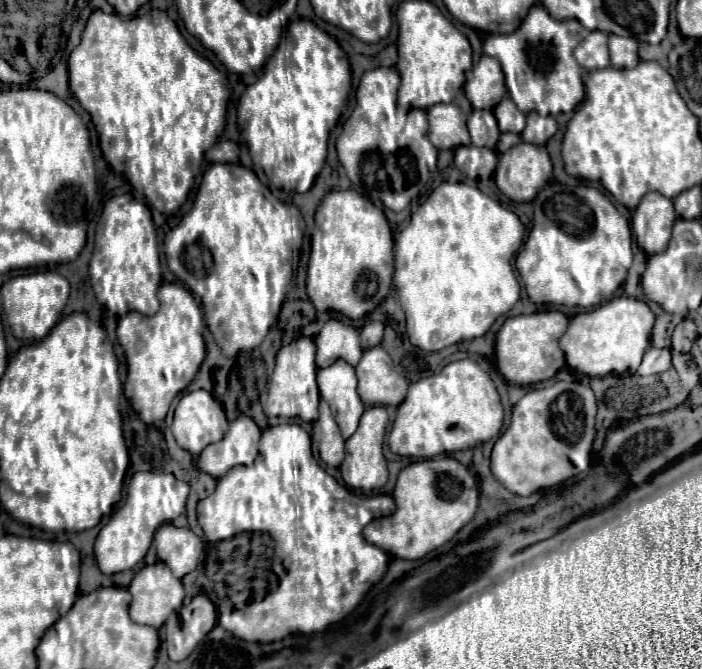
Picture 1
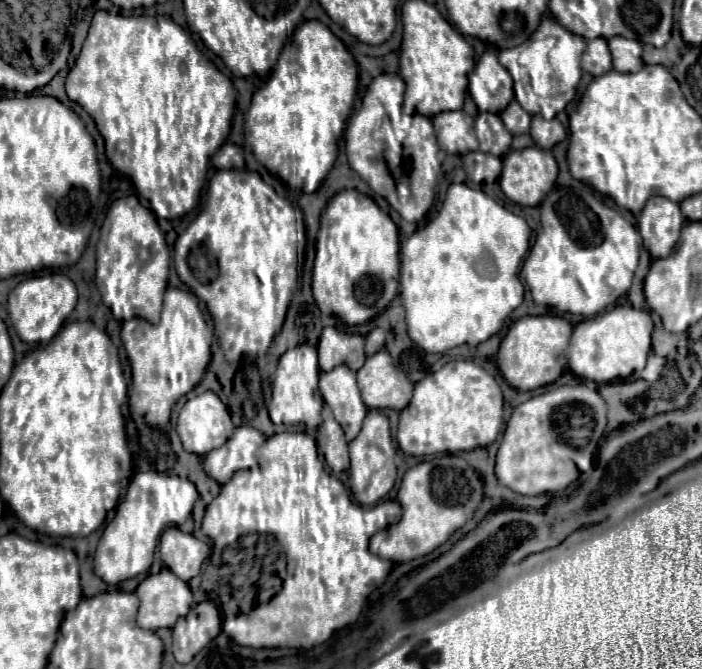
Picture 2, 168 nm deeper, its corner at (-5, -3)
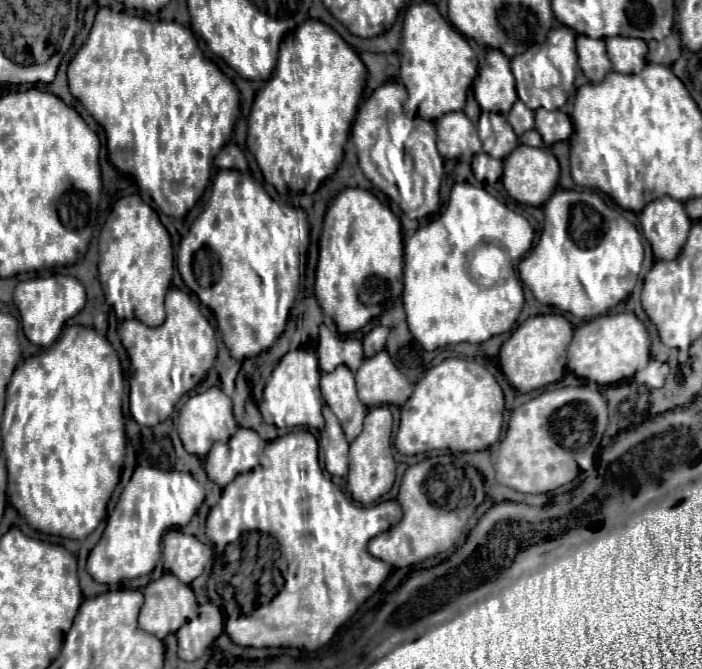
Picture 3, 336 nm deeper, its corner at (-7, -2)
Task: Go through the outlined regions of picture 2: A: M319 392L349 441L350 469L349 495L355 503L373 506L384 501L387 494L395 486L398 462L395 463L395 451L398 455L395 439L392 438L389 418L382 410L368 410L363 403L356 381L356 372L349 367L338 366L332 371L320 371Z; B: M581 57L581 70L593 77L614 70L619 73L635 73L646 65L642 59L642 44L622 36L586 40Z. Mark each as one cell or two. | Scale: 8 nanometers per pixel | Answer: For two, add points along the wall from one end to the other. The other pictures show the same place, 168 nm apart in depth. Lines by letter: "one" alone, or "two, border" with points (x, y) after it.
A: two, border (368, 410), (360, 430), (349, 441)
B: two, border (607, 40), (611, 55), (612, 69)

